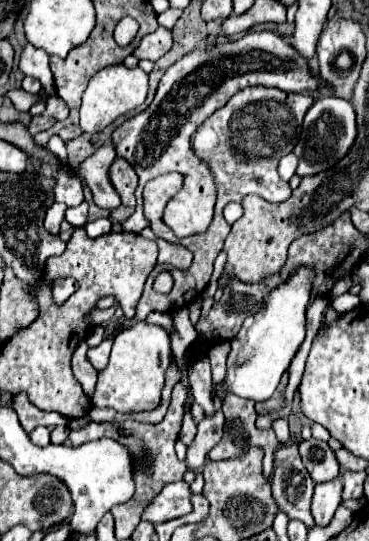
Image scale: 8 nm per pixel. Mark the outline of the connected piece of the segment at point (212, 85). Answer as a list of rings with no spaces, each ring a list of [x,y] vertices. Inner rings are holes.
[[[249,32],[235,42],[217,44],[213,48],[197,48],[177,60],[163,74],[151,106],[125,120],[111,134],[117,156],[131,162],[139,176],[135,214],[123,222],[123,230],[139,234],[147,226],[147,218],[143,216],[143,186],[167,172],[179,172],[185,176],[185,184],[167,204],[163,222],[167,222],[179,238],[207,232],[213,220],[215,182],[207,164],[191,152],[191,136],[215,110],[223,108],[233,94],[247,86],[267,86],[283,92],[313,92],[321,86],[321,80],[311,78],[307,62],[299,60],[295,50],[275,32]],[[119,134],[123,136],[119,138]]]

